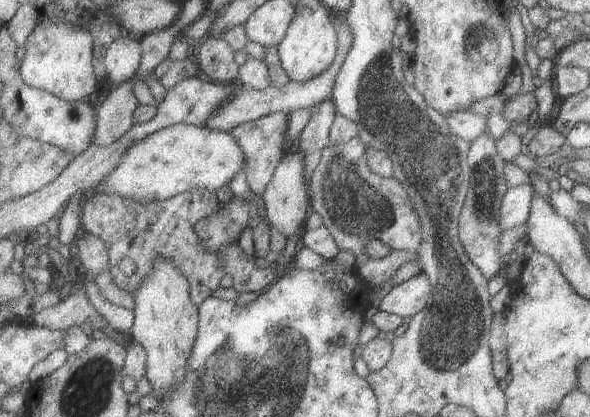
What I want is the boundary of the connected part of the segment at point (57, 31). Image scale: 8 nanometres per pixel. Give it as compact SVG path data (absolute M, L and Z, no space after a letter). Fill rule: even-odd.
M43 18L29 36L20 72L24 80L68 102L91 100L101 89L101 78L95 69L96 41L90 29L74 23Z

